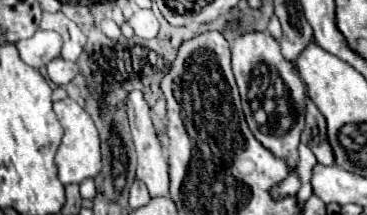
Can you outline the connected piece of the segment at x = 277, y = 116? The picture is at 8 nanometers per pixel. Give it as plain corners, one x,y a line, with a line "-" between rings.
247,31
239,35
231,43
231,59
233,59
233,73
241,91
243,113
247,117
247,125
271,153
285,159
291,167
291,175
271,191
275,199
285,195
295,195
301,187
297,177
297,145
301,139
301,131
305,129
305,99
307,99
307,85
297,75
293,63
289,63
279,43
265,31

